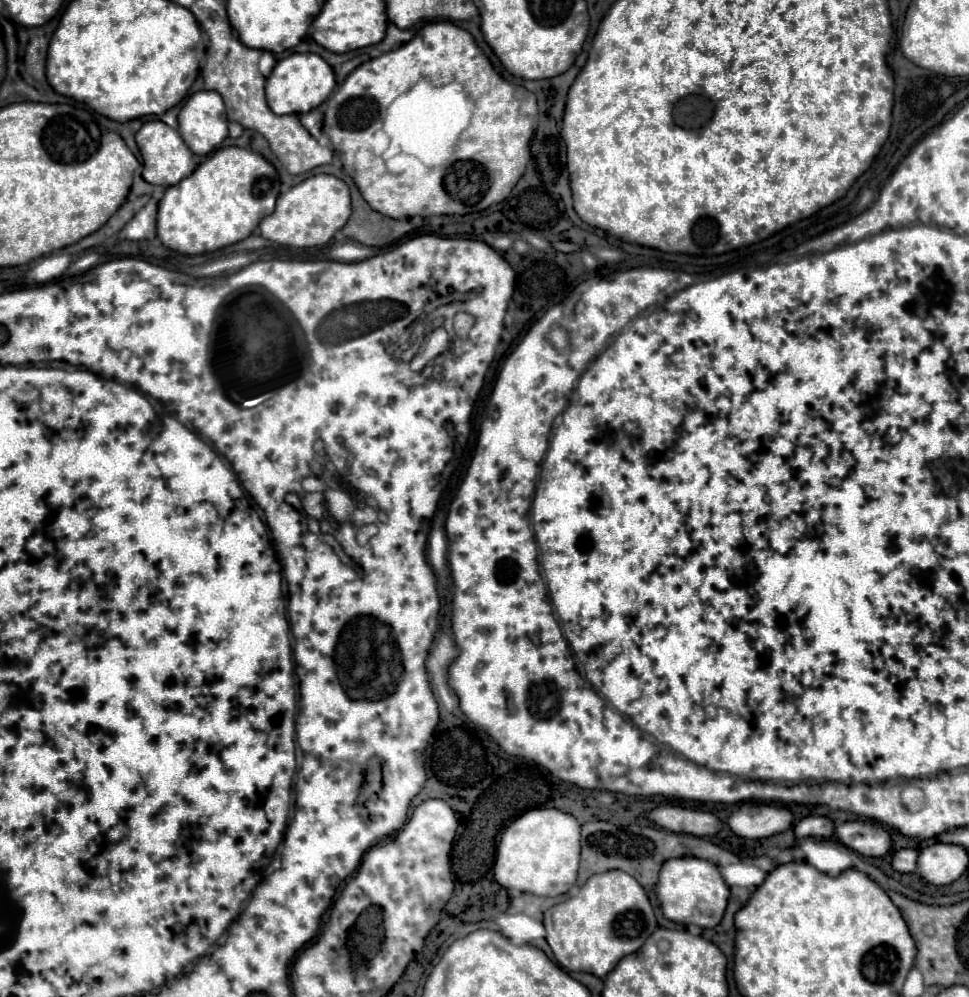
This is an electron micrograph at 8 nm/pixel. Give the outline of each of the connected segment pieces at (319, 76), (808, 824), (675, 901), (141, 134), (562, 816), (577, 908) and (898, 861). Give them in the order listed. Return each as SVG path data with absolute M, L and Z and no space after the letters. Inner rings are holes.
M293 53L273 67L271 75L267 77L267 103L269 109L277 115L287 113L309 113L311 109L319 107L335 89L335 73L333 69L315 53Z
M809 815L805 819L801 819L795 827L793 827L793 833L797 839L805 839L805 837L817 837L817 839L827 839L833 835L833 823L825 817L819 817L819 815Z
M679 857L663 863L659 871L657 897L661 901L661 909L667 919L683 925L693 923L703 929L711 929L719 925L719 921L723 919L729 899L729 887L725 885L717 865L713 865L711 861L699 857Z
M147 121L135 135L141 157L143 157L143 179L153 185L175 185L195 171L195 161L191 149L181 139L179 131L165 125L163 121Z
M531 809L523 813L511 829L505 829L497 845L495 881L505 889L519 889L541 897L557 897L567 893L577 879L579 837L581 825L569 813L559 809Z
M607 871L591 875L575 897L551 907L545 913L543 925L547 929L547 943L565 971L583 971L605 977L621 957L635 953L647 937L657 929L653 907L643 887L625 871Z
M899 849L893 853L891 867L899 873L913 873L917 869L917 851L915 849Z

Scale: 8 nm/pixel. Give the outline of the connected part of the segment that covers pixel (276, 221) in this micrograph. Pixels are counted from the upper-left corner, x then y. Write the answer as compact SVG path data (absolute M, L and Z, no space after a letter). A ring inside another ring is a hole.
M313 175L299 185L291 187L285 195L277 199L275 211L259 223L261 237L275 241L279 245L291 247L321 247L325 245L335 231L339 231L351 215L351 197L345 181L333 175Z

